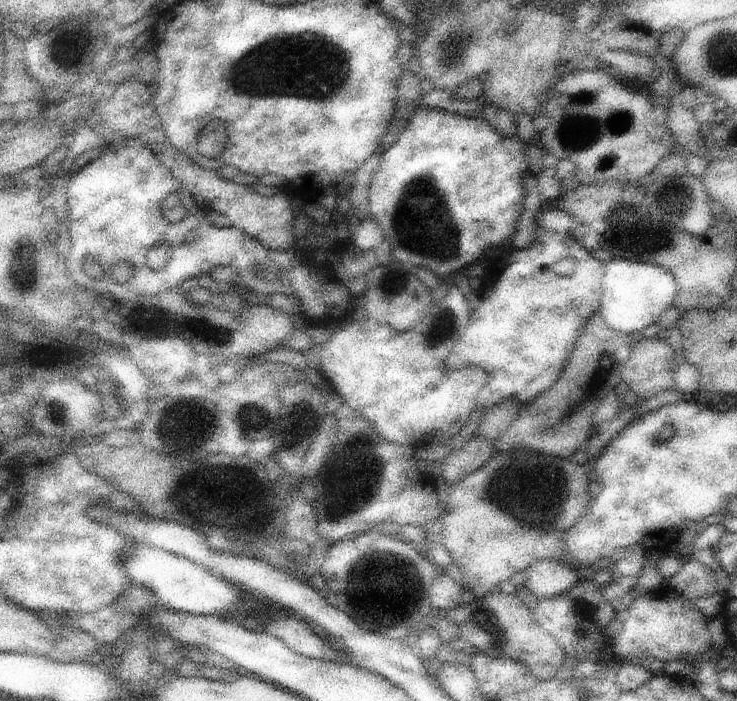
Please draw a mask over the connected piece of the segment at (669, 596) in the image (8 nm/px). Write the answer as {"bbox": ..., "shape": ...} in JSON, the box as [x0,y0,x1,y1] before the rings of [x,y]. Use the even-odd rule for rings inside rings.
{"bbox":[610,584,713,663],"shape":[[[667,584],[654,592],[639,596],[621,616],[622,631],[610,639],[614,656],[624,659],[654,658],[664,663],[672,660],[688,660],[688,663],[700,660],[713,645],[709,622],[691,601],[683,598]]]}

